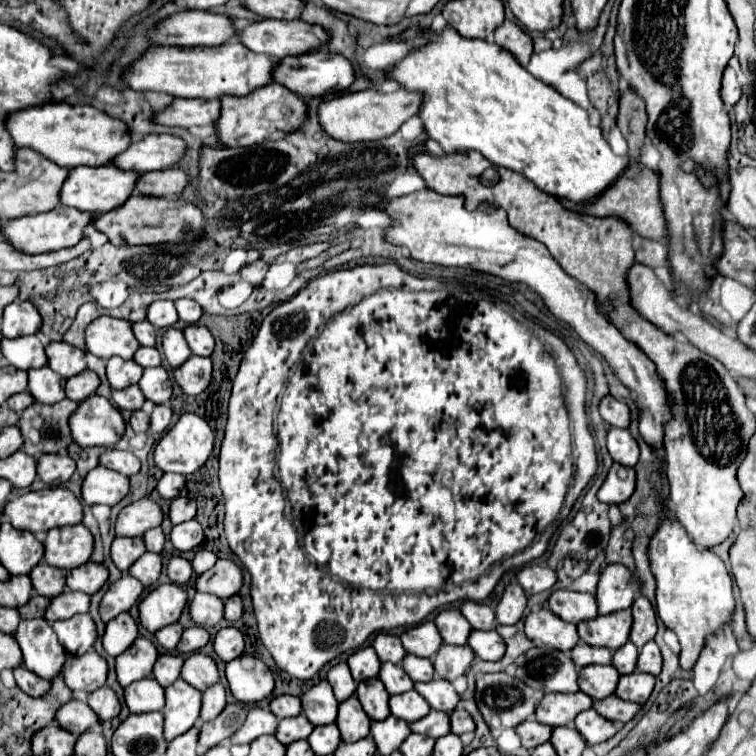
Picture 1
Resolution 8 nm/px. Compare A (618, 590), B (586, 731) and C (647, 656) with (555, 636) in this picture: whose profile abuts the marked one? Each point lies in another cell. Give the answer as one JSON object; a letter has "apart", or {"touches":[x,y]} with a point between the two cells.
{"A":"apart","B":"apart","C":"apart"}

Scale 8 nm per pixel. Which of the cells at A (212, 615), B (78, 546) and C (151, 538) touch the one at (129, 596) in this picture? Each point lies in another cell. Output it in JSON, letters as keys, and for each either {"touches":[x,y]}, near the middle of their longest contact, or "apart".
{"A":"apart","B":"apart","C":"apart"}

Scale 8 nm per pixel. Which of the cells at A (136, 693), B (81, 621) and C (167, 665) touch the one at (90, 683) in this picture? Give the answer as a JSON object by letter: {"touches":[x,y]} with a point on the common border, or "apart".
{"A":"apart","B":{"touches":[81,653]},"C":"apart"}

